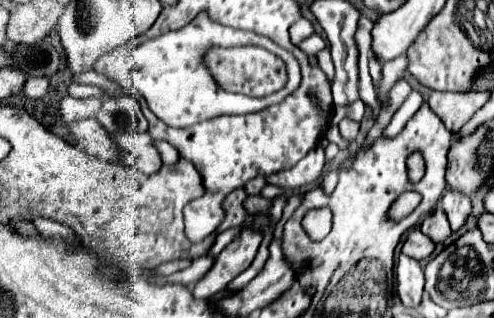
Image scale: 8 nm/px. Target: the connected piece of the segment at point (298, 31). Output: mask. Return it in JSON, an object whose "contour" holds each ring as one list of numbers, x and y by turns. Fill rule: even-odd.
{"contour":[[306,18,298,20,298,22,290,28,290,36,292,36,292,42,294,42,294,44,300,44,302,40,310,38,314,32,316,32,316,30,314,30,314,24,312,24,310,20,306,20]]}

